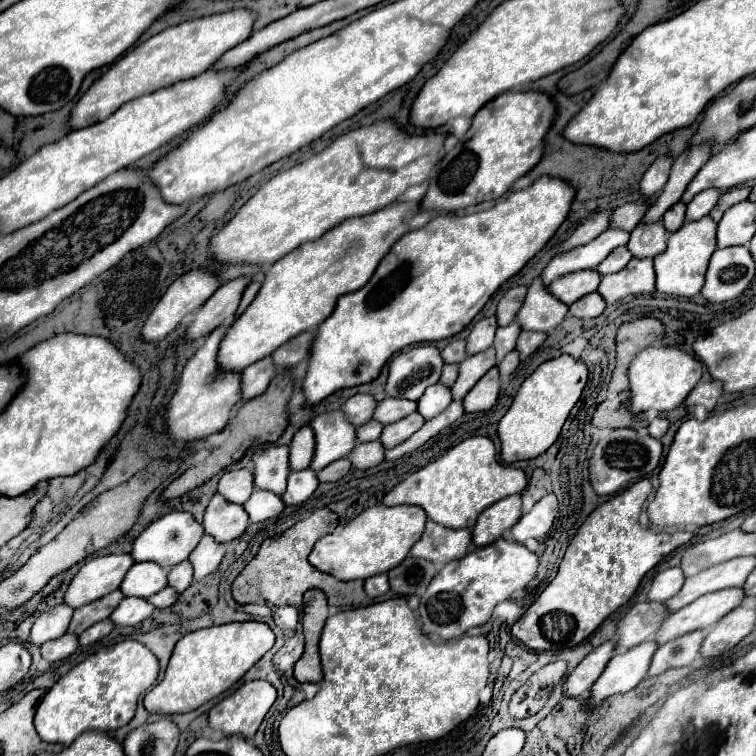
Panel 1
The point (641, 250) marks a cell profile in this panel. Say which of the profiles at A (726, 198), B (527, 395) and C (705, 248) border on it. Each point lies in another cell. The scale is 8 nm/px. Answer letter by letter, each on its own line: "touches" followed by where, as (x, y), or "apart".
A: apart
B: apart
C: touches (666, 246)

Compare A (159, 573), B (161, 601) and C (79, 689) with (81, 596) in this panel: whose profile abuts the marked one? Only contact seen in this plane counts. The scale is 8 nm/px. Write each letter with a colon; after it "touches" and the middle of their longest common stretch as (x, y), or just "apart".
A: touches (125, 575)
B: apart
C: apart

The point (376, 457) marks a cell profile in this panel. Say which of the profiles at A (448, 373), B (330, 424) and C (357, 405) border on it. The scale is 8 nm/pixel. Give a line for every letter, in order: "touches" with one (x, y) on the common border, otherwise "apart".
A: apart
B: touches (351, 449)
C: apart

